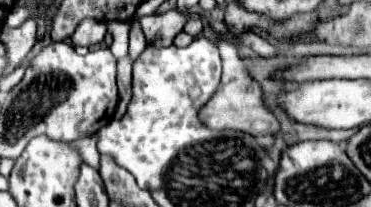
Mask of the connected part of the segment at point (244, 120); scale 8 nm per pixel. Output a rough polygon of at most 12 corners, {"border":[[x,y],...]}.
{"border":[[219,43],[223,77],[199,109],[209,129],[265,139],[279,129],[237,49]]}

